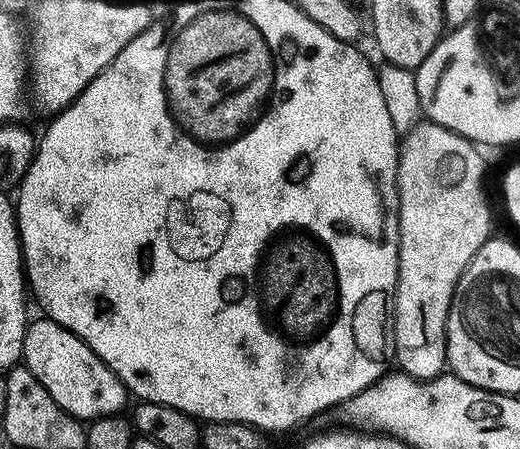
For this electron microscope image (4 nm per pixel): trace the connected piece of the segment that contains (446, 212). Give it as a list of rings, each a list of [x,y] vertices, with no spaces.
[[[421,120],[404,135],[399,146],[397,155],[397,195],[401,205],[401,247],[399,248],[399,264],[397,265],[397,300],[393,311],[395,328],[393,329],[392,353],[395,355],[395,362],[399,365],[400,373],[409,374],[413,378],[422,380],[427,378],[437,378],[440,374],[446,373],[447,359],[445,349],[447,348],[447,320],[449,319],[449,309],[453,303],[453,293],[457,287],[457,282],[461,279],[461,273],[467,268],[467,264],[479,252],[479,248],[491,237],[489,225],[493,222],[493,214],[489,211],[489,202],[485,199],[485,162],[481,159],[480,149],[473,142],[464,138],[463,135],[456,134],[453,130],[441,127],[440,124],[428,120]]]

